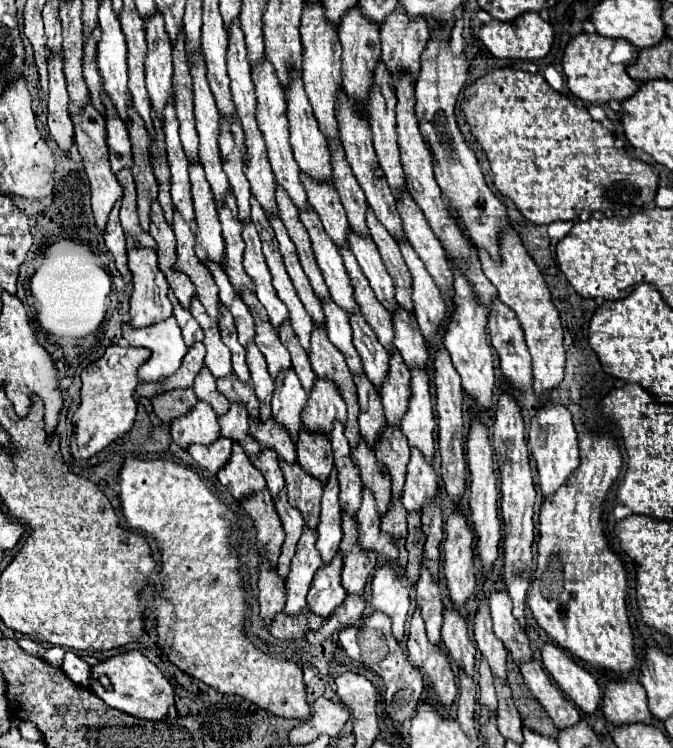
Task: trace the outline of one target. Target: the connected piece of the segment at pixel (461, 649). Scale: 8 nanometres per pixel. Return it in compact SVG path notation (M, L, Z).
M455 608L443 610L443 628L441 628L443 644L449 652L449 656L455 660L455 664L467 674L473 676L475 666L475 648L467 634L467 624L463 616Z

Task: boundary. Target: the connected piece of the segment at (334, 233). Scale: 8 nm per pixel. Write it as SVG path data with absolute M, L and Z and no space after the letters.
M301 174L301 180L305 184L309 204L319 214L329 238L335 242L337 248L349 246L347 236L349 236L351 226L349 226L347 214L339 202L339 194L335 190L329 190L329 186L317 186L317 182L309 182L309 178L305 178L305 174Z

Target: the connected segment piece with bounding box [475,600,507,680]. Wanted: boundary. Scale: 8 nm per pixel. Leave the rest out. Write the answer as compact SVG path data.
M483 600L481 608L477 612L477 620L475 620L475 640L477 640L477 648L479 648L481 656L489 662L489 668L491 668L493 676L497 676L501 680L507 680L507 674L505 674L507 650L501 646L501 642L493 634L487 600Z

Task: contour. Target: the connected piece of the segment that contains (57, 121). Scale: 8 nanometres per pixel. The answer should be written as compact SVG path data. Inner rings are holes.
M57 56L49 58L49 98L47 98L47 112L49 112L49 134L57 142L57 146L63 152L69 152L69 148L75 142L73 134L73 122L69 114L69 94L67 94L67 82L63 76L63 62Z

